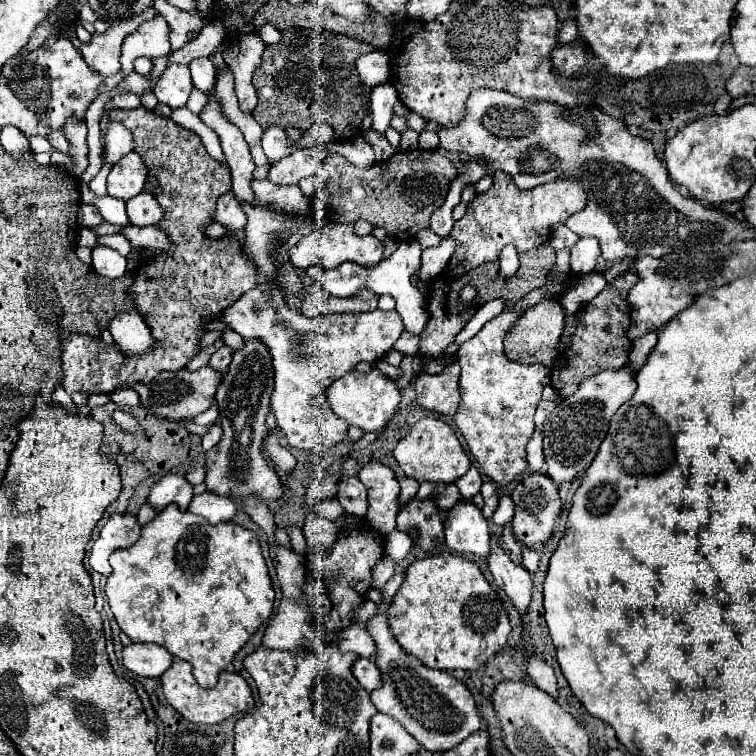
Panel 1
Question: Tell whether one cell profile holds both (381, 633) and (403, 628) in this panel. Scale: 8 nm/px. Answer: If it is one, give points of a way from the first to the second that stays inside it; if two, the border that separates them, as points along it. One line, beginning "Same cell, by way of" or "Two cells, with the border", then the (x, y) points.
Two cells, with the border (404, 574), (404, 582), (400, 585), (392, 606), (389, 608), (389, 624), (394, 632), (394, 637), (404, 651), (415, 655), (426, 667), (452, 673)

